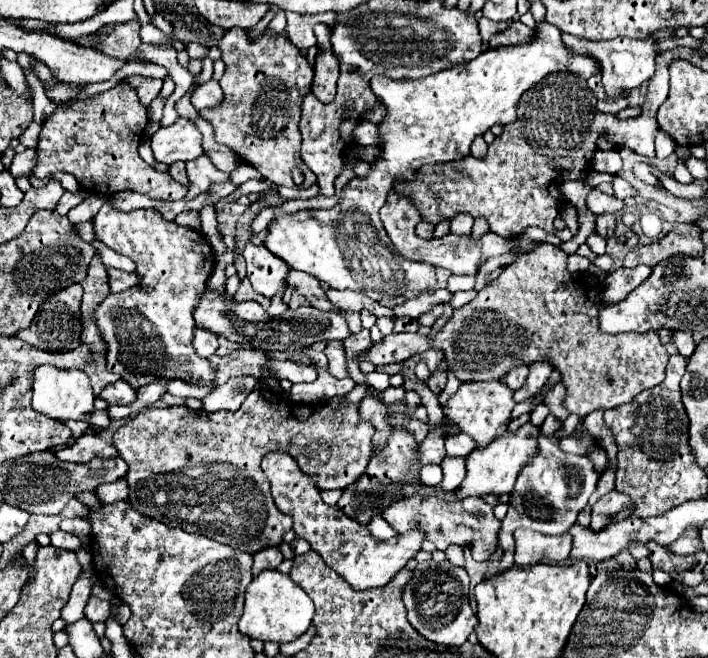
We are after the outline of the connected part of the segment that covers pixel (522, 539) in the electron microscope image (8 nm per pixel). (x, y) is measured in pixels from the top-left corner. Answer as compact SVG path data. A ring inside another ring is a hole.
M522 530L522 536L514 538L516 538L514 564L518 568L530 568L540 562L566 560L572 548L570 534L546 536L546 534L536 534L534 530Z

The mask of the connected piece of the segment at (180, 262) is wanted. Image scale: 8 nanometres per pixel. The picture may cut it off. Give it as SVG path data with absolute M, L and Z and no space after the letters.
M110 200L104 202L100 212L94 218L96 238L110 246L112 250L130 256L136 266L138 274L144 282L140 290L126 290L124 294L110 294L98 308L96 308L96 322L104 340L108 342L108 370L122 376L134 390L144 384L150 384L158 378L166 380L184 380L190 384L198 384L204 388L216 386L216 376L206 358L200 358L192 348L192 334L194 334L194 318L192 310L196 306L196 298L200 290L206 288L206 280L214 268L214 254L206 238L192 230L184 228L173 221L166 221L156 210L132 210L120 212L112 208Z

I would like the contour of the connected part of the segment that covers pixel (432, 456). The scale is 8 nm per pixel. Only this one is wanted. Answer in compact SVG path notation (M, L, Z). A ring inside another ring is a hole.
M432 430L424 442L420 442L420 462L422 464L442 464L442 432Z

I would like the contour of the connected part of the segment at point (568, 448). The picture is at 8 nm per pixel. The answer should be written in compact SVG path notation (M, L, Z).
M582 422L576 424L574 432L568 436L568 438L562 438L560 440L560 448L563 452L580 454L580 456L586 456L596 444L596 438L584 428Z

